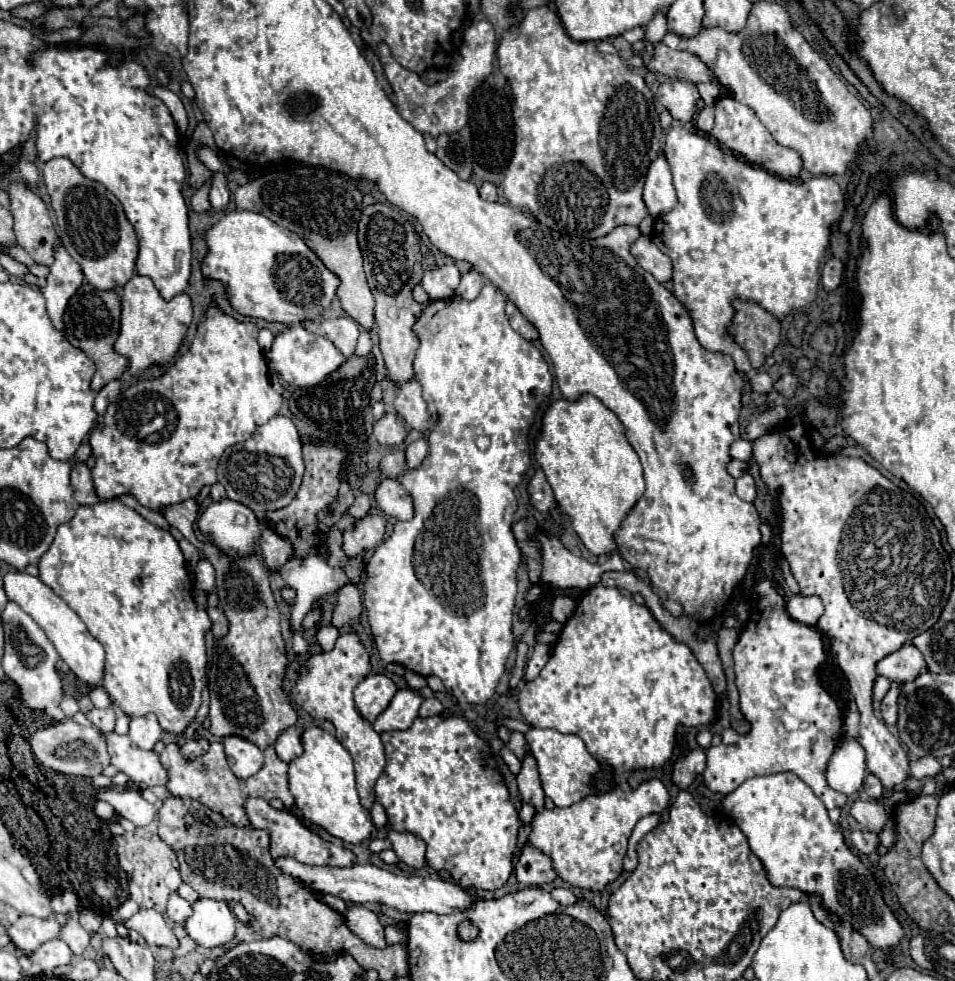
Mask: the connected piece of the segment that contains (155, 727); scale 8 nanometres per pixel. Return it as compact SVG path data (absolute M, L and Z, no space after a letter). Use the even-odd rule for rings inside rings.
M148 713L144 717L134 717L130 721L128 737L130 737L132 745L136 745L140 749L150 751L158 743L160 735L162 735L162 729L160 729L160 725L152 713Z

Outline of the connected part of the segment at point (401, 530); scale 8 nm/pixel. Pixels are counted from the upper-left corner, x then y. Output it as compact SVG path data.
M486 283L480 291L480 295L472 301L454 295L450 299L440 299L440 301L430 301L428 307L420 313L420 317L414 323L414 333L420 341L416 359L414 359L414 377L422 385L422 397L424 401L434 403L434 411L438 413L438 423L430 429L428 441L430 441L430 453L422 461L422 465L414 471L406 471L400 479L402 487L406 493L412 497L414 503L414 517L410 521L396 521L392 527L390 537L376 547L374 555L366 563L366 589L364 589L364 607L368 611L368 621L370 629L378 647L378 653L384 663L400 663L408 671L430 677L436 675L442 679L448 691L452 695L462 695L466 703L480 705L492 699L496 693L498 679L506 671L506 659L514 647L514 635L512 635L512 615L514 615L514 603L516 603L516 593L518 593L518 579L516 571L520 567L520 549L516 545L516 539L512 535L512 519L518 509L518 501L514 495L514 487L522 481L522 475L526 473L530 465L530 449L528 449L528 429L534 421L534 413L538 405L550 395L552 389L552 375L548 371L548 363L544 361L542 353L526 341L520 333L516 333L510 327L510 321L504 313L506 305L506 295L494 287L492 283Z

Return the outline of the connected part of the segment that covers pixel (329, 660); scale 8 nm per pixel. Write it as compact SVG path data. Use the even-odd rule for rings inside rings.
M354 633L340 635L330 653L312 655L306 661L306 667L302 669L296 687L290 691L290 697L302 709L306 709L312 717L334 723L338 741L344 745L344 749L354 759L356 789L358 789L358 797L360 797L360 803L364 809L372 809L372 805L376 803L374 785L386 765L384 745L380 741L380 735L372 729L372 725L368 721L364 721L360 717L360 713L354 707L354 699L352 699L354 687L360 683L362 675L368 675L368 671L370 671L370 659L368 659L368 653L362 647L358 635L354 635Z

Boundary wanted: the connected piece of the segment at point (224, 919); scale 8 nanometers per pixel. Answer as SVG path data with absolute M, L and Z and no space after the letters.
M198 899L192 909L194 913L184 923L184 929L200 947L212 949L232 941L236 917L224 901Z

